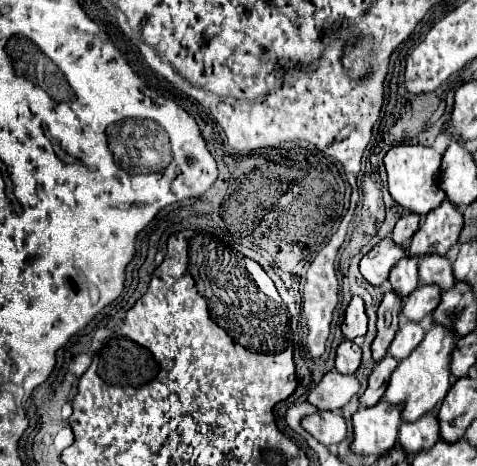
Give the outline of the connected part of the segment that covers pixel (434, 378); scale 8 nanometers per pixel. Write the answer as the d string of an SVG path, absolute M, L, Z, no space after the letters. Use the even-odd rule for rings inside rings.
M433 322L431 328L427 330L425 338L421 340L421 344L407 358L403 358L399 362L399 366L391 374L391 382L389 382L389 388L383 396L383 400L391 402L391 404L401 404L403 420L421 418L421 414L425 414L427 410L433 410L445 398L445 394L451 386L449 362L451 362L451 352L455 350L455 344L457 344L457 334L449 328Z

